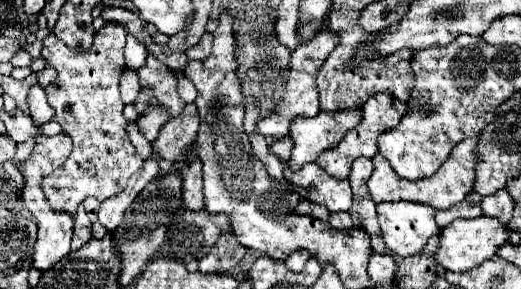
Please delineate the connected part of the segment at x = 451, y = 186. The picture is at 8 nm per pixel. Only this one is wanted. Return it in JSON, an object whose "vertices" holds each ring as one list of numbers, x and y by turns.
{"vertices":[[477,137,465,139,459,145,455,145,453,153,449,155,449,161,445,161,445,165,433,177,429,177,425,181,407,181,407,179,399,177,393,171,393,167,389,165,389,161,385,157,381,157,381,153,377,153,371,159,373,161,373,175,369,179,371,199,375,203,383,203,383,201,413,201,413,203,429,205,433,209,451,209,453,205,461,203,473,191,475,165,479,163,477,157,481,157,477,153,477,145,479,145,479,139]]}

